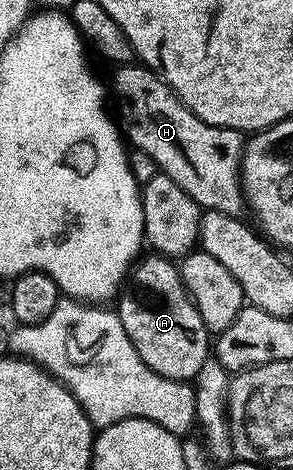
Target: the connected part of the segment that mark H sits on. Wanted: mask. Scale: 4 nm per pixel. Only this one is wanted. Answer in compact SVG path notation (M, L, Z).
M132 62L114 70L116 71L115 92L119 95L119 112L123 115L121 128L126 139L132 145L135 143L134 147L138 151L149 154L153 162L157 162L160 173L173 178L173 182L177 182L177 186L181 186L181 190L185 190L185 194L189 194L189 198L193 198L193 202L197 202L200 209L239 216L242 208L245 208L245 197L239 177L241 152L237 144L235 148L235 139L237 139L235 129L218 128L197 118L197 114L190 112L171 91L171 87L164 82L163 77L146 66Z

